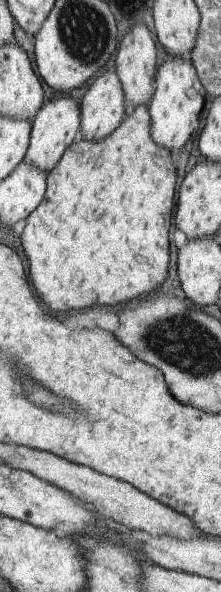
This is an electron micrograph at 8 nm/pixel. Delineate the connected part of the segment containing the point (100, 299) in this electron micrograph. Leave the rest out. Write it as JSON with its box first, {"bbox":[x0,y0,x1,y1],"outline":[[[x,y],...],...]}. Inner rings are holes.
{"bbox":[21,105,177,312],"outline":[[[143,105],[135,107],[107,140],[76,141],[58,166],[48,172],[45,198],[27,218],[21,246],[27,256],[31,282],[51,312],[79,311],[97,305],[123,307],[143,294],[149,296],[165,282],[177,182],[173,159],[170,150],[159,146],[151,136],[150,111]]]}

